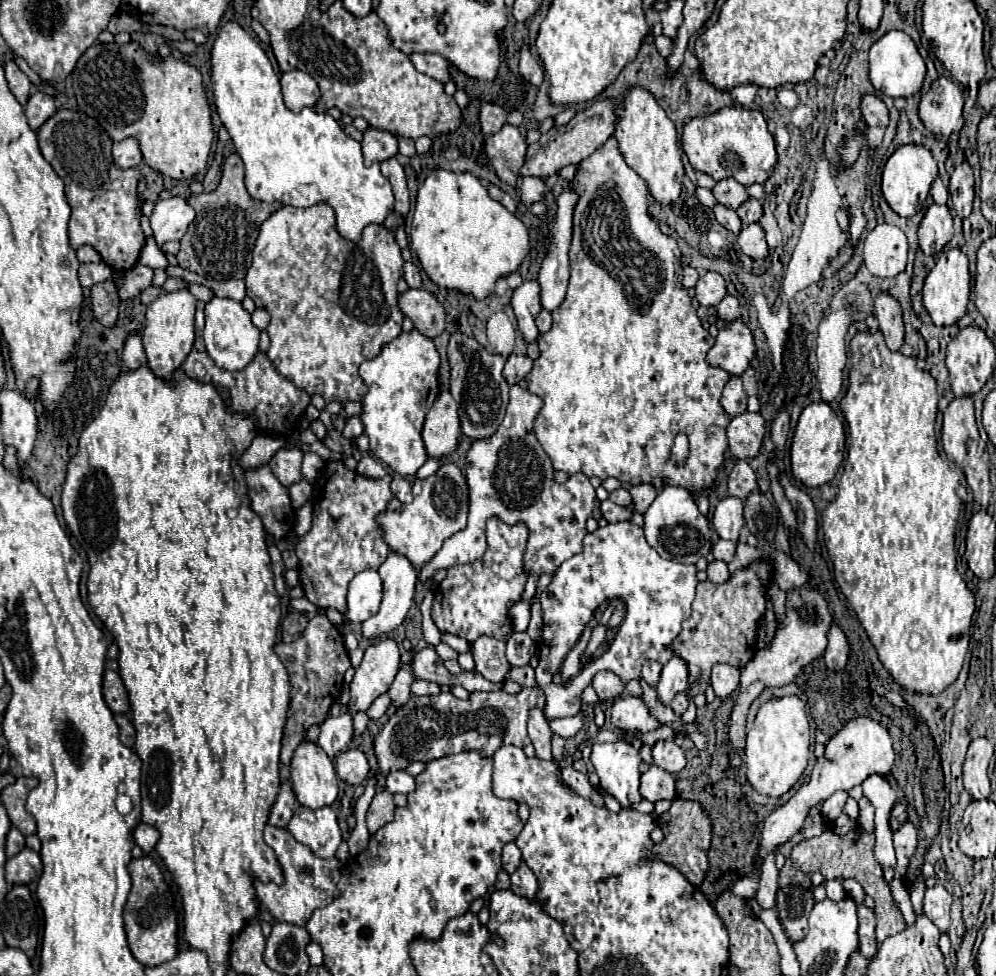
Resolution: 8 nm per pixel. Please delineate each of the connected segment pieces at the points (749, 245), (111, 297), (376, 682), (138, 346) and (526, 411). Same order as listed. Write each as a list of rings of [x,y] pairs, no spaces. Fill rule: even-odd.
[[[755,222],[755,224],[749,224],[741,230],[739,238],[737,238],[741,250],[751,256],[753,260],[761,260],[767,256],[767,244],[765,244],[765,232],[763,228]]]
[[[113,280],[99,282],[91,288],[91,302],[93,302],[95,318],[103,326],[115,328],[119,320],[119,294]]]
[[[385,638],[365,650],[361,666],[355,670],[351,682],[351,700],[347,712],[355,716],[357,712],[367,712],[373,700],[389,690],[395,674],[399,672],[399,648],[397,642]]]
[[[137,334],[129,336],[125,340],[125,350],[123,350],[123,362],[127,366],[127,370],[135,370],[135,368],[141,368],[147,364],[147,356],[145,356],[145,350],[143,350],[143,342]]]
[[[511,386],[507,414],[505,414],[499,430],[491,438],[475,440],[471,444],[469,454],[467,454],[467,462],[465,462],[465,478],[467,478],[467,486],[469,486],[467,528],[453,534],[443,544],[443,548],[433,556],[433,560],[425,564],[425,568],[421,570],[423,582],[431,580],[439,568],[451,568],[451,566],[471,564],[471,562],[479,560],[485,552],[485,522],[491,516],[497,516],[507,524],[515,524],[519,520],[527,524],[527,528],[529,528],[529,542],[527,542],[527,550],[525,550],[525,572],[527,574],[545,574],[545,572],[553,574],[567,558],[575,556],[581,550],[581,540],[587,534],[585,522],[593,514],[593,508],[595,508],[595,488],[591,486],[589,478],[583,472],[573,474],[563,484],[553,482],[551,460],[547,458],[547,454],[539,446],[535,432],[533,432],[533,420],[539,414],[539,410],[541,410],[541,398],[539,396],[527,392],[521,386]]]

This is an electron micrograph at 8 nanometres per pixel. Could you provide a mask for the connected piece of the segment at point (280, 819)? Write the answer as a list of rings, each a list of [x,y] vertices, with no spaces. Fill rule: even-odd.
[[[285,782],[281,784],[281,792],[271,808],[271,814],[269,814],[269,824],[271,826],[277,826],[277,828],[287,828],[291,816],[295,814],[295,794],[291,790],[291,786]]]

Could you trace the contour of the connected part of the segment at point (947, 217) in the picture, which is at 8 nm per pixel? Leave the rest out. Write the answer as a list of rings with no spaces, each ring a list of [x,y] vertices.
[[[931,204],[919,224],[919,246],[925,256],[935,256],[953,238],[953,218],[947,206]]]

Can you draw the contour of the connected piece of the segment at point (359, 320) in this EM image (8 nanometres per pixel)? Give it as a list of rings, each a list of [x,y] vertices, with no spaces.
[[[315,204],[311,208],[279,208],[259,228],[259,238],[253,248],[253,264],[245,276],[247,296],[257,308],[263,308],[271,316],[267,328],[271,346],[267,358],[275,364],[277,372],[291,380],[297,388],[303,388],[309,396],[319,394],[325,402],[361,402],[367,386],[359,376],[363,360],[379,356],[383,344],[389,344],[399,336],[403,314],[397,306],[397,282],[403,276],[401,248],[393,234],[377,224],[367,226],[359,242],[341,238],[335,228],[333,210],[327,204]]]

